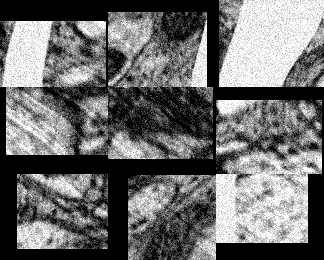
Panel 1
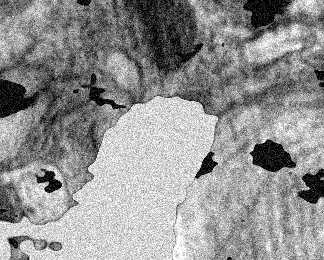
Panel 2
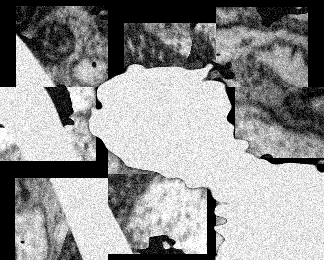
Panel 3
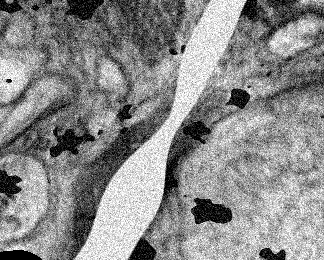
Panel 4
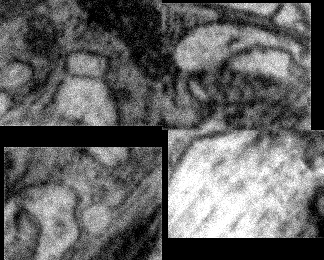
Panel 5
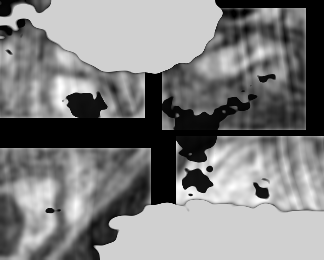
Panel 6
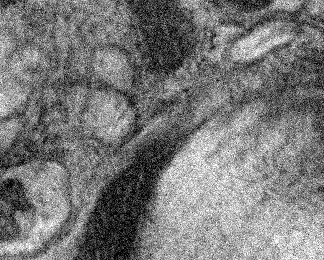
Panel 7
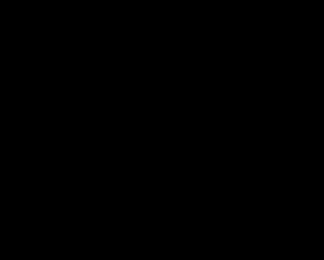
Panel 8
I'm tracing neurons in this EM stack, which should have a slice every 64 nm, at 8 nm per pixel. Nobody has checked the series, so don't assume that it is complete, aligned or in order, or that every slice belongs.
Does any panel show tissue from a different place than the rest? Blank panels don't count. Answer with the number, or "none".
none

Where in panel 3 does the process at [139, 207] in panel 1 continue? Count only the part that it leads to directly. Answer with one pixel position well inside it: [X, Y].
[26, 233]

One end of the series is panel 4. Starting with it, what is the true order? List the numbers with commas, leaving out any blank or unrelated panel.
4, 2, 7, 6, 5, 3, 1

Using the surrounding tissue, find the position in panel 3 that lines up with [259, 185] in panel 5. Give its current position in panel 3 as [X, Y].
[294, 151]

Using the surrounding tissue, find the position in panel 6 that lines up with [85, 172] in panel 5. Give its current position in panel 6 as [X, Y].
[69, 162]

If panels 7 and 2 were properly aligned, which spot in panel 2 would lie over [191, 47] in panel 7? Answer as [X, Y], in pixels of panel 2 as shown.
[188, 46]

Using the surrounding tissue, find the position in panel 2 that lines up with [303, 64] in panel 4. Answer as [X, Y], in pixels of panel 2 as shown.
[291, 65]

